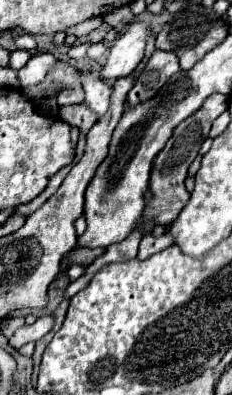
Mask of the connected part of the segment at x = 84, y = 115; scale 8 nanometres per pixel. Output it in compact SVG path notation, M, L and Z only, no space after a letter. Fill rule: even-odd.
M71 105L71 107L61 107L63 121L75 125L81 133L89 133L89 129L95 125L97 117L93 117L93 111L85 105ZM69 113L69 115L67 115Z

